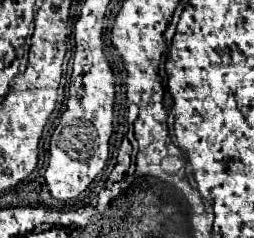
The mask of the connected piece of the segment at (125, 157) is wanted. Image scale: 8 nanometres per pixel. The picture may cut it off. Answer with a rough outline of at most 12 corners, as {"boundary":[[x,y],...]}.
{"boundary":[[124,137],[117,163],[111,174],[113,183],[119,181],[131,166],[132,150]]}

